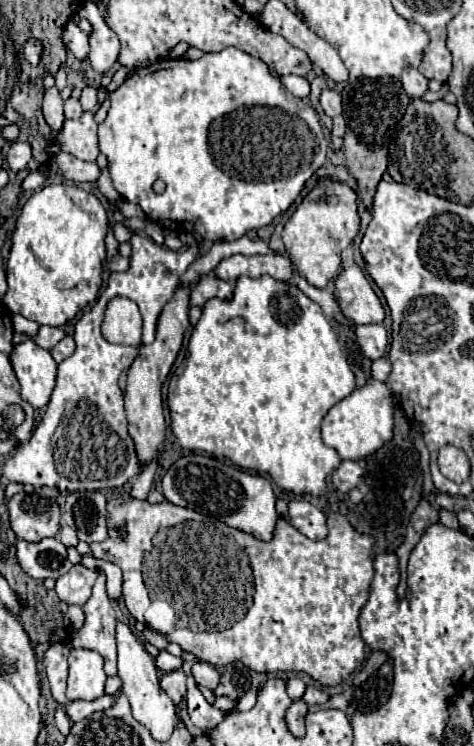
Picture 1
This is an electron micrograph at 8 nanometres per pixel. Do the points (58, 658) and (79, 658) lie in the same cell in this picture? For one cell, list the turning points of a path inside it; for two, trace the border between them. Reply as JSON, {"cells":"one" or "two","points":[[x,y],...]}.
{"cells":"two","points":[[69,702],[68,698],[66,697],[66,689],[67,678],[69,675],[68,657],[71,653],[71,648]]}

